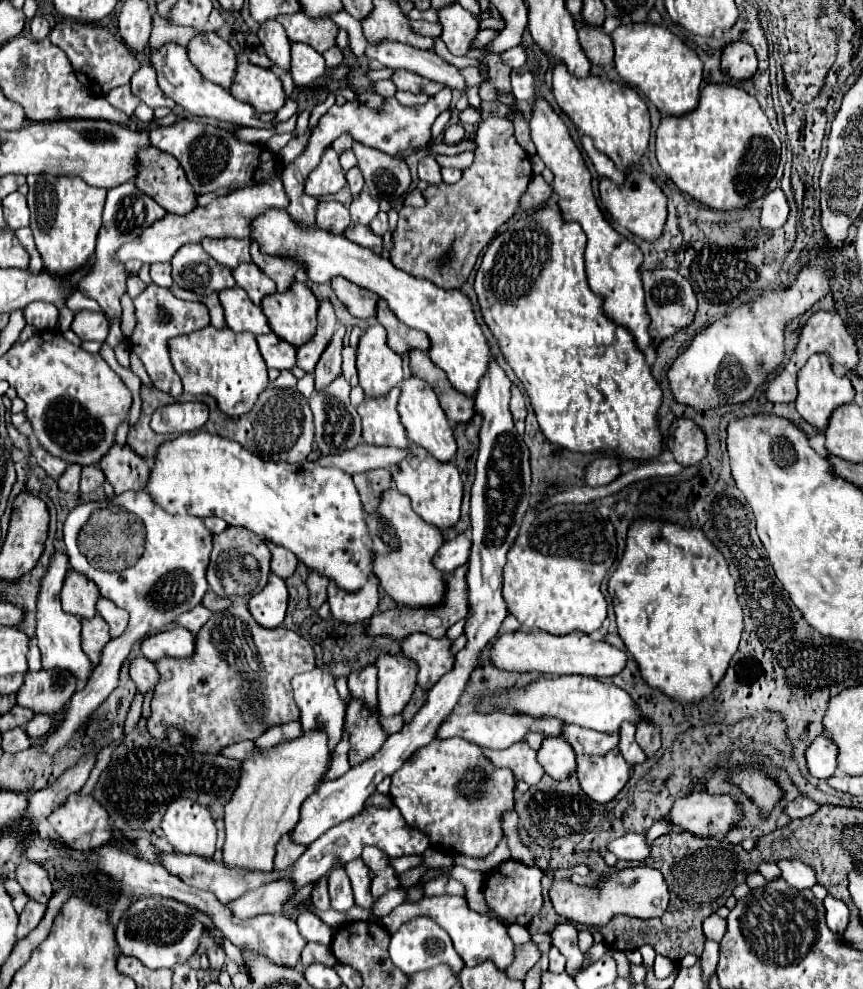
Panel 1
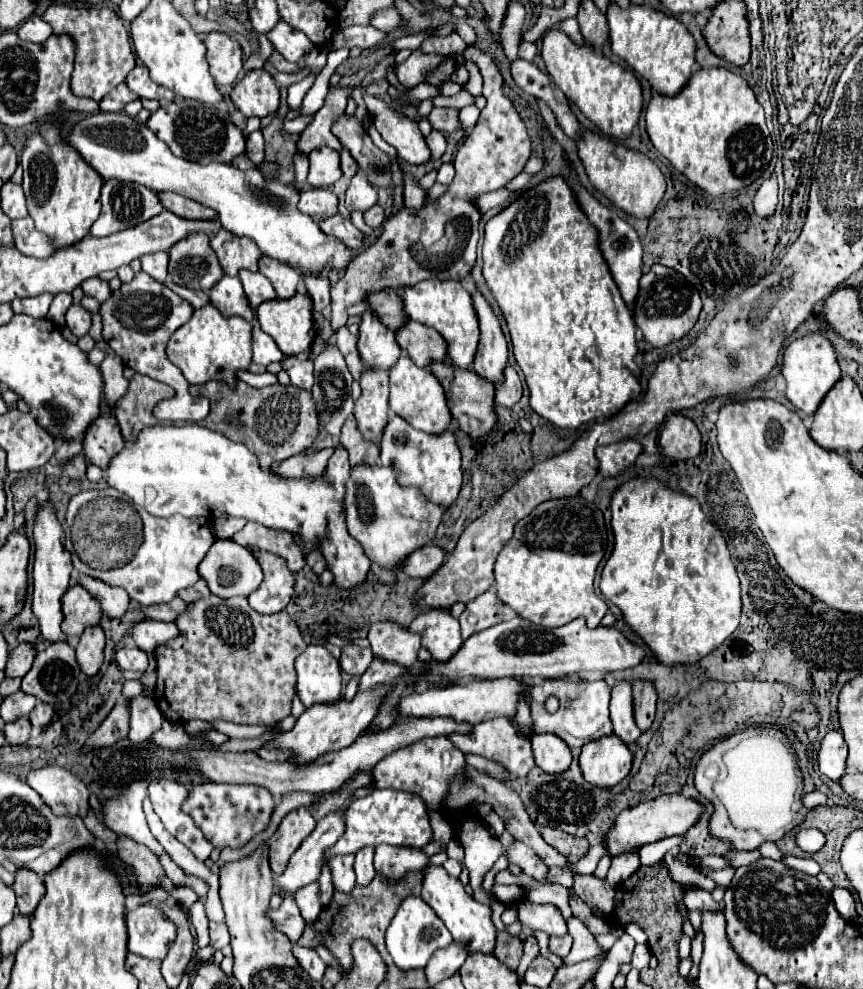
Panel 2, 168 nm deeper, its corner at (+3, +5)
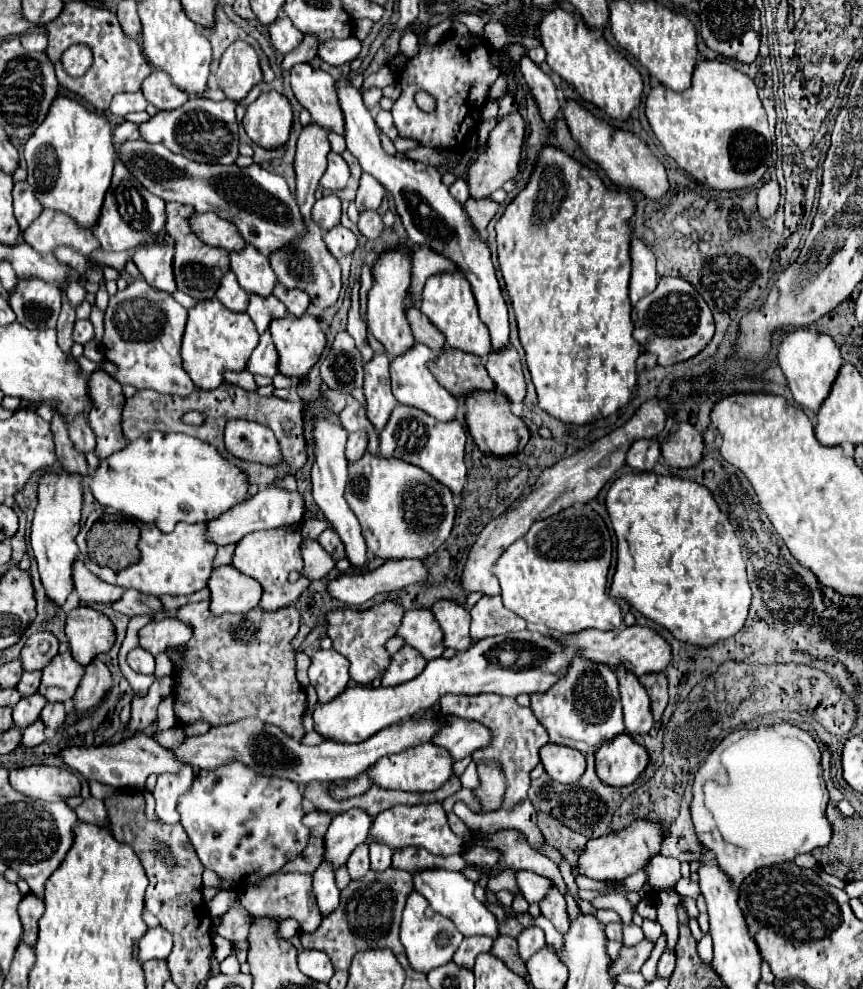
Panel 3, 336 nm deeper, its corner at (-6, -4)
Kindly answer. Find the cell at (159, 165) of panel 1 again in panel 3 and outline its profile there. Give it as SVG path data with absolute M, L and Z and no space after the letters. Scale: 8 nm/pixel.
M212 212L194 214L194 218L190 220L190 226L194 234L208 246L216 246L224 250L242 250L246 246L238 228L232 222Z

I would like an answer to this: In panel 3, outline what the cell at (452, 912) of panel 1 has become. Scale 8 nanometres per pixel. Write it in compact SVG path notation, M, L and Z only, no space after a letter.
M444 868L416 872L414 874L414 890L420 892L428 900L432 912L438 912L438 914L450 918L464 936L476 936L476 934L488 934L492 938L498 936L496 916L482 902L476 900L474 882L468 880L462 872L450 872Z

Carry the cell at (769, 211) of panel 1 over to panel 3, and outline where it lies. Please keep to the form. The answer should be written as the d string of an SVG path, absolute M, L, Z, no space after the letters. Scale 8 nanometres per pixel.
M772 178L768 182L764 182L758 188L758 212L762 218L770 218L780 202L780 190L778 190L778 182Z

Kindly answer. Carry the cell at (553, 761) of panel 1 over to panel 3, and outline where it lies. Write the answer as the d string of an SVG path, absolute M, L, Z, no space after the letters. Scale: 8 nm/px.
M546 744L540 748L540 758L546 768L546 772L562 784L570 784L580 780L580 776L586 770L586 758L582 752L568 748L568 746L558 746L558 744Z

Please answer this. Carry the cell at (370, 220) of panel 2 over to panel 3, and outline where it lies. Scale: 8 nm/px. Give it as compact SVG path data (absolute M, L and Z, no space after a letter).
M364 210L360 212L360 220L358 220L358 230L362 236L374 240L382 234L384 226L382 226L382 218L376 210Z

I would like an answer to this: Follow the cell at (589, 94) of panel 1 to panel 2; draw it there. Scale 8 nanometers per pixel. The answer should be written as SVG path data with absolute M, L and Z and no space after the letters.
M551 29L543 37L541 57L547 65L549 75L553 77L555 85L565 93L565 97L579 107L579 111L593 121L593 125L607 137L613 139L627 139L631 137L633 129L639 125L641 109L643 109L643 95L641 85L631 69L613 63L601 53L595 53L589 45L577 47L563 31Z

